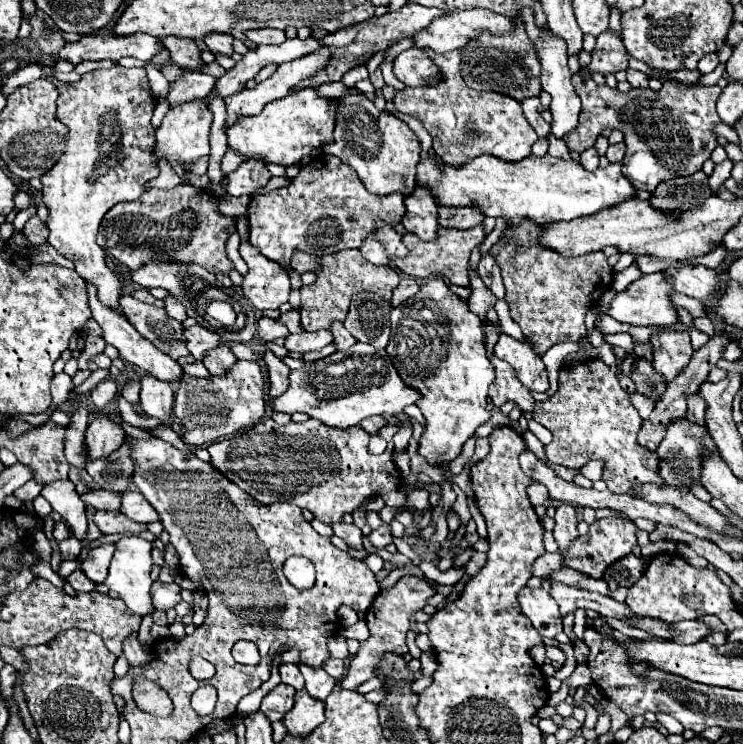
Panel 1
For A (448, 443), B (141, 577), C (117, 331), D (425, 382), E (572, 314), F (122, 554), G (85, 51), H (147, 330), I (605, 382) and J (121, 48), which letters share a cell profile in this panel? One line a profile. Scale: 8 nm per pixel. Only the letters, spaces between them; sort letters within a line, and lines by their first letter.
A D
B F
C
E
G J
H
I

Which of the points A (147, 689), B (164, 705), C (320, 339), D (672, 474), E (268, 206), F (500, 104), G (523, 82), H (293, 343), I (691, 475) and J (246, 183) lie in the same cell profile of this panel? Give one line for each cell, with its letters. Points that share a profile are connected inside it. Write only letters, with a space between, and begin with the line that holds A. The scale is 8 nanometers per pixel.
A B
C H
D I
E
F
G
J

